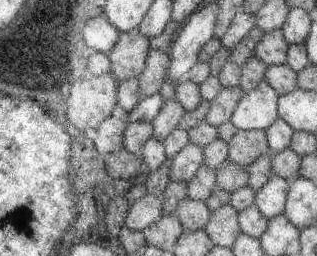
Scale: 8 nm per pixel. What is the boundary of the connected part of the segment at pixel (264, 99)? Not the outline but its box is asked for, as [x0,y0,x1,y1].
[228,81,278,130]

